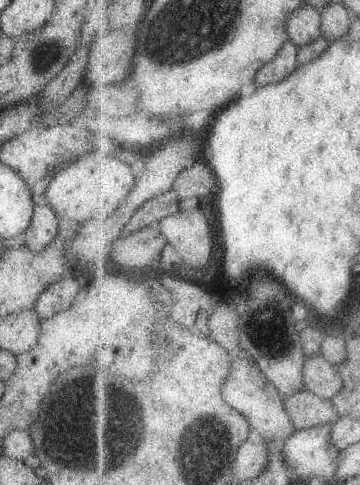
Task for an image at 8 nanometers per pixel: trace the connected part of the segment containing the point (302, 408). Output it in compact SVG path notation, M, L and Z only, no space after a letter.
M309 389L285 397L285 403L297 430L334 424L343 416L334 400L325 399Z

